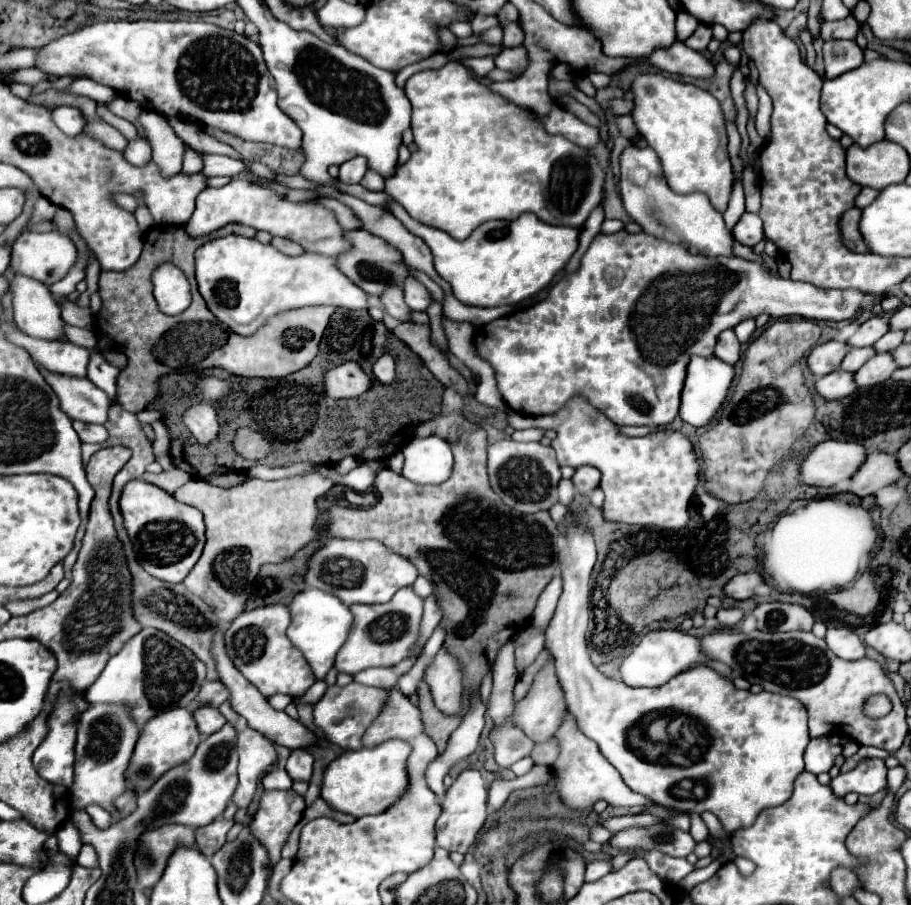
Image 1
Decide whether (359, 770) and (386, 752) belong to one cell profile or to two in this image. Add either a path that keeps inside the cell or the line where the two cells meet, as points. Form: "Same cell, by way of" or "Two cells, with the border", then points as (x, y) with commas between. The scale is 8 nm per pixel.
Same cell, by way of (370, 759)

